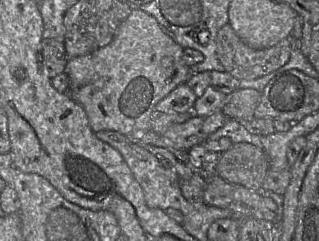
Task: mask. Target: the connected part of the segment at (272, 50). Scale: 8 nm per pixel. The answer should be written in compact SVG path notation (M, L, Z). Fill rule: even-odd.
M227 23L221 27L216 34L216 56L224 71L237 80L251 80L267 75L287 63L290 53L298 48L298 38L288 36L272 47L265 49L254 49L245 44Z

